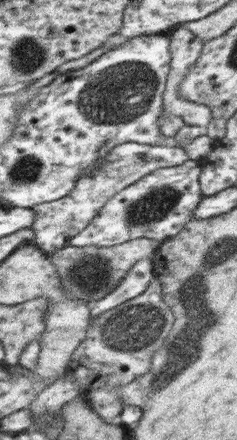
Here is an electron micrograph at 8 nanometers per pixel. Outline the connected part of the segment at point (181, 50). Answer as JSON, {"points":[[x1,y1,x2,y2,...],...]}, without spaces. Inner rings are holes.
{"points":[[173,29,171,31,171,43,169,43,169,73,165,81,165,91,163,91,163,101,161,101,161,115,163,117,181,117,185,125,197,125,197,127,207,127,209,125,209,113,205,105,189,103,179,97,177,87,183,81,183,75,193,67,201,53,203,43,189,33,187,29]]}

